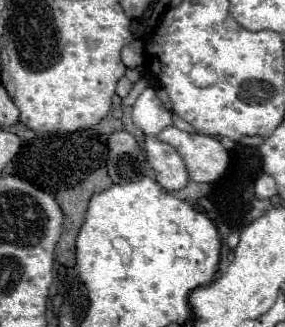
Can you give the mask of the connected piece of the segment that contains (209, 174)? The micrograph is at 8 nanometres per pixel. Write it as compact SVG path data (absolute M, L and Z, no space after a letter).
M166 127L158 139L170 143L180 153L190 179L196 183L216 183L228 169L229 153L214 137L186 133L178 127Z

